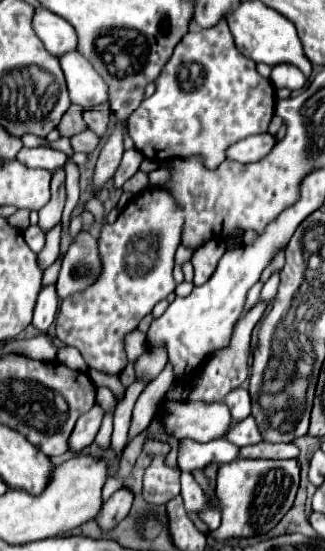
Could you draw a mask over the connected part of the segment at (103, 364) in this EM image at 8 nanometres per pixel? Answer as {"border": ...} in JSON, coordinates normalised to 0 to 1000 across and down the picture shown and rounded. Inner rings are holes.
{"border":[[[452,339],[440,350],[409,354],[391,376],[372,383],[348,408],[323,405],[298,430],[305,470],[311,470],[311,495],[305,503],[255,528],[194,543],[175,579],[169,579],[169,604],[188,619],[218,630],[237,630],[255,644],[262,659],[280,670],[298,670],[329,681],[372,681],[391,666],[391,641],[385,641],[385,608],[415,601],[428,583],[465,568],[465,561],[502,546],[538,525],[532,510],[532,466],[538,452],[557,445],[557,423],[569,405],[569,383],[538,368],[526,350],[502,339]]]}

